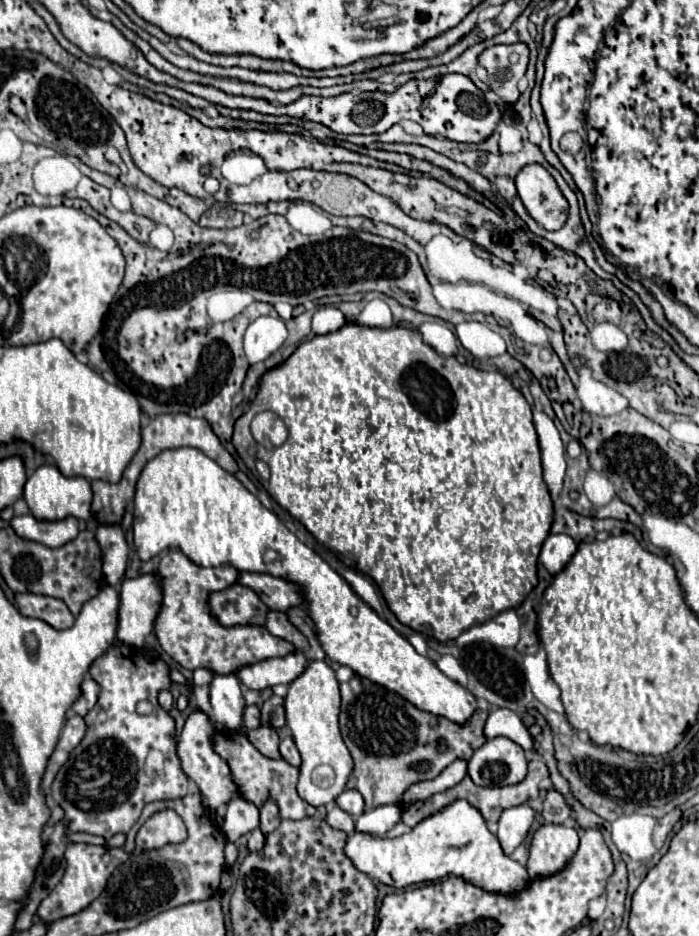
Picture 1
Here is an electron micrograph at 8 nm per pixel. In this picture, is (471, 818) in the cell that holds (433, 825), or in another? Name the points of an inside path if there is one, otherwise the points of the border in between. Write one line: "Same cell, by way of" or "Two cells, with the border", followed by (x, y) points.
Same cell, by way of (452, 824)

